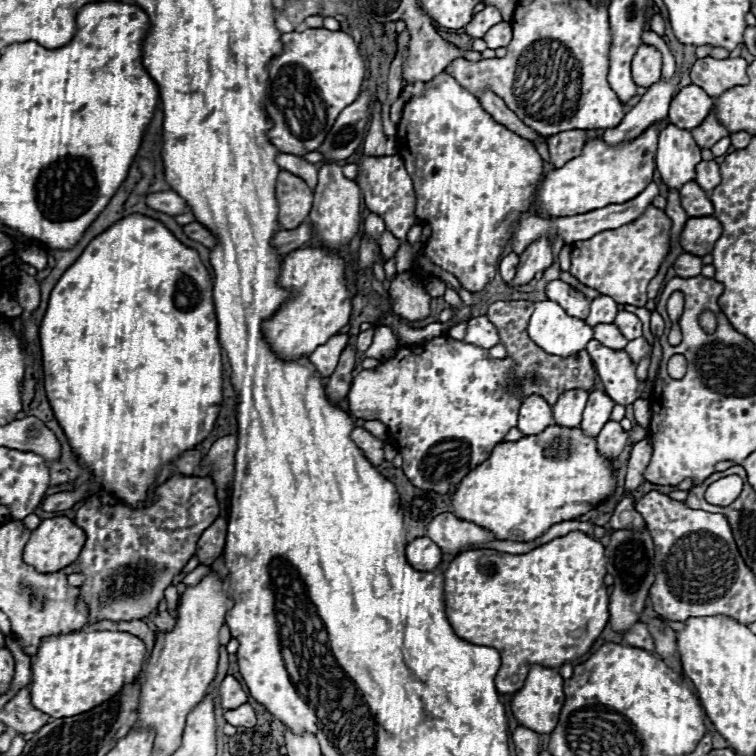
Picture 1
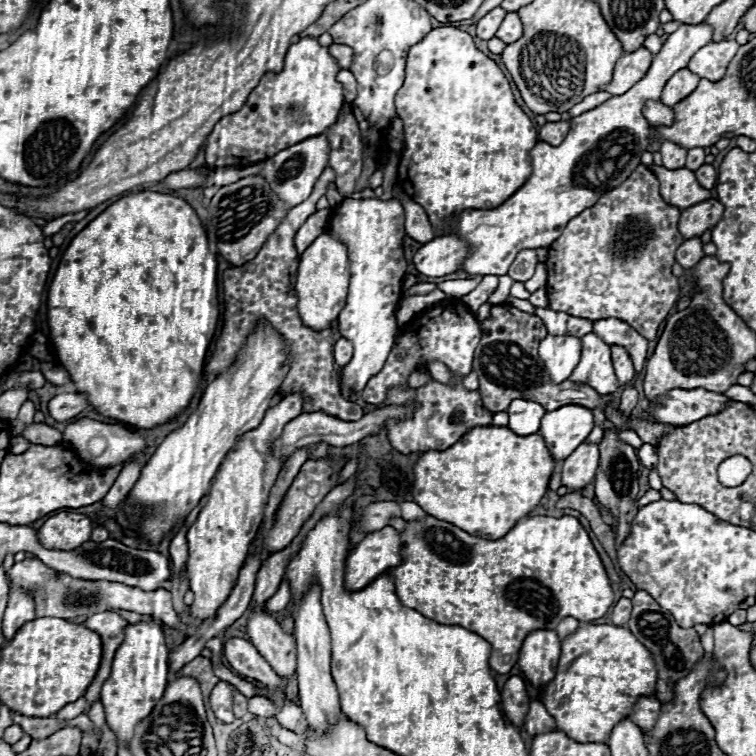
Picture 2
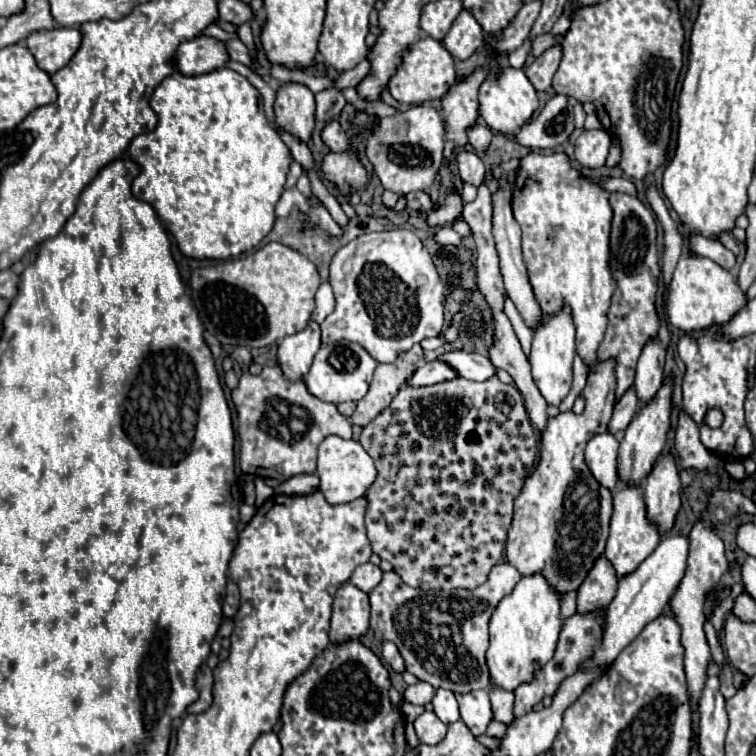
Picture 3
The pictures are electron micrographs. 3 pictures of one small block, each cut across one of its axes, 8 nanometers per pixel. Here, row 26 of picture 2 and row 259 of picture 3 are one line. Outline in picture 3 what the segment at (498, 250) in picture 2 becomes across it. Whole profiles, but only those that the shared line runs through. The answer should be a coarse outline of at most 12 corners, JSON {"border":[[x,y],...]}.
{"border":[[684,248],[666,294],[674,328],[728,322],[746,294]]}

